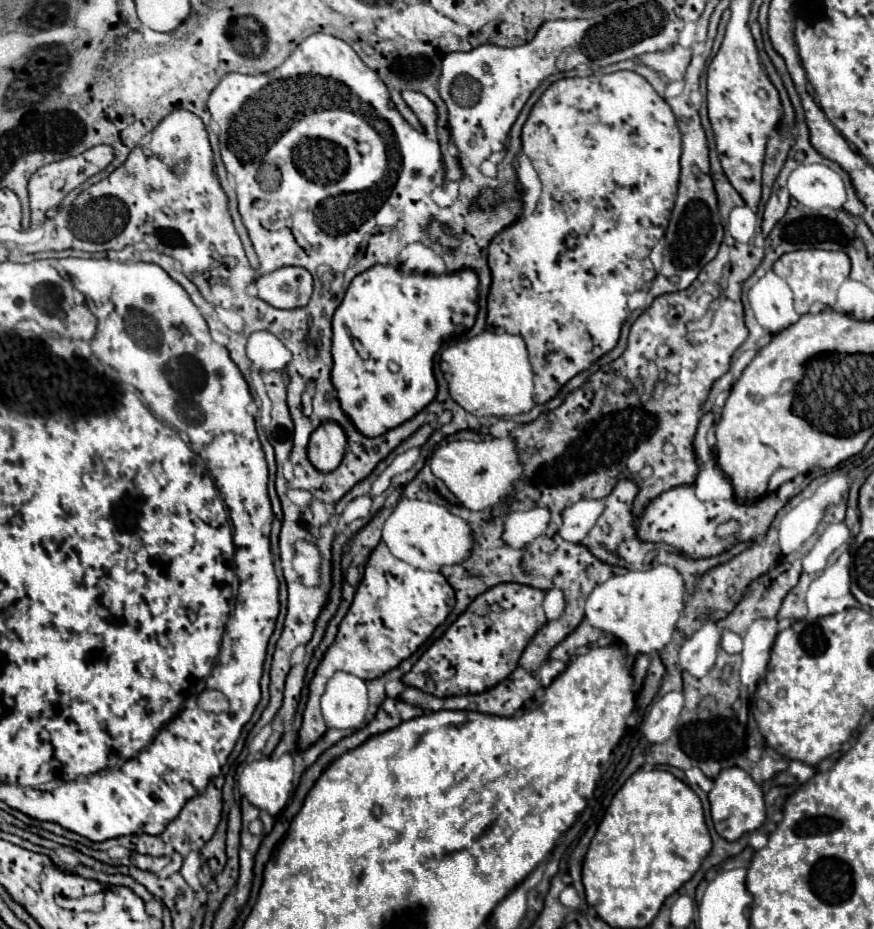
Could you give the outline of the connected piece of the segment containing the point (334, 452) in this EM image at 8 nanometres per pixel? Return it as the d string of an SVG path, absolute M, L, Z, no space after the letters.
M322 424L314 430L310 444L308 444L308 460L310 464L328 474L342 462L346 450L346 436L338 424Z

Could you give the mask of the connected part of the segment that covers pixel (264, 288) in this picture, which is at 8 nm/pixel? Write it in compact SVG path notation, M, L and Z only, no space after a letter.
M280 268L256 280L258 298L274 308L304 308L312 296L312 274L306 268Z

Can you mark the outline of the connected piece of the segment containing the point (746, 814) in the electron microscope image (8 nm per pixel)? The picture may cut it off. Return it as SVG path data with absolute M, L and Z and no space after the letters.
M728 768L726 772L720 772L718 778L714 780L714 788L710 790L708 798L712 804L714 828L728 842L734 842L744 834L758 830L766 818L762 790L754 784L754 780L742 768Z

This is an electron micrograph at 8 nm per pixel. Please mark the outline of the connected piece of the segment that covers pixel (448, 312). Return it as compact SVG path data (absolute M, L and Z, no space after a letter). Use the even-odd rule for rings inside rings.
M374 266L352 280L332 320L332 384L342 412L360 434L382 436L434 400L434 354L444 340L470 330L476 312L478 278L472 270L428 276ZM354 340L364 348L366 358L360 356Z

